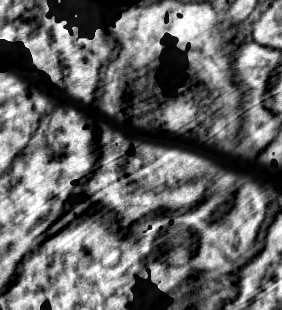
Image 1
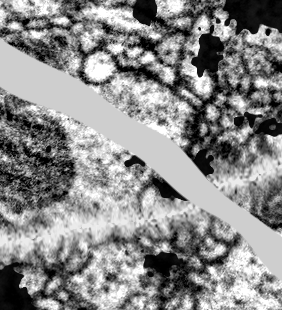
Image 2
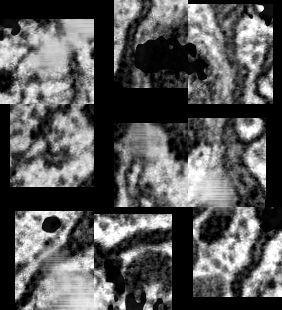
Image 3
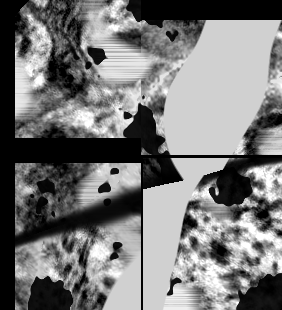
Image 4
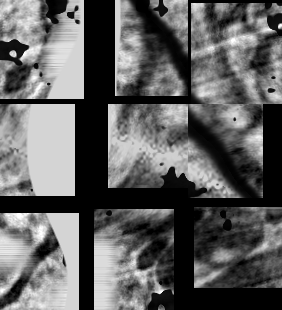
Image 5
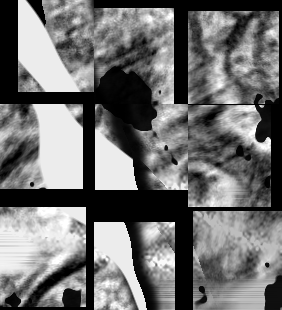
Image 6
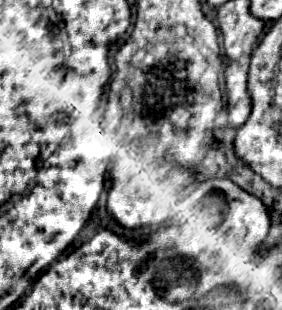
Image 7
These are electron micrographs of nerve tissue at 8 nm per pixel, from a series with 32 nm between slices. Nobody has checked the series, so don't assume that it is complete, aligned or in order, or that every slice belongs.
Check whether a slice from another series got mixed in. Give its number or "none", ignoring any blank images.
2

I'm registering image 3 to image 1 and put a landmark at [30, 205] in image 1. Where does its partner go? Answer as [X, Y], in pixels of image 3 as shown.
[37, 231]

